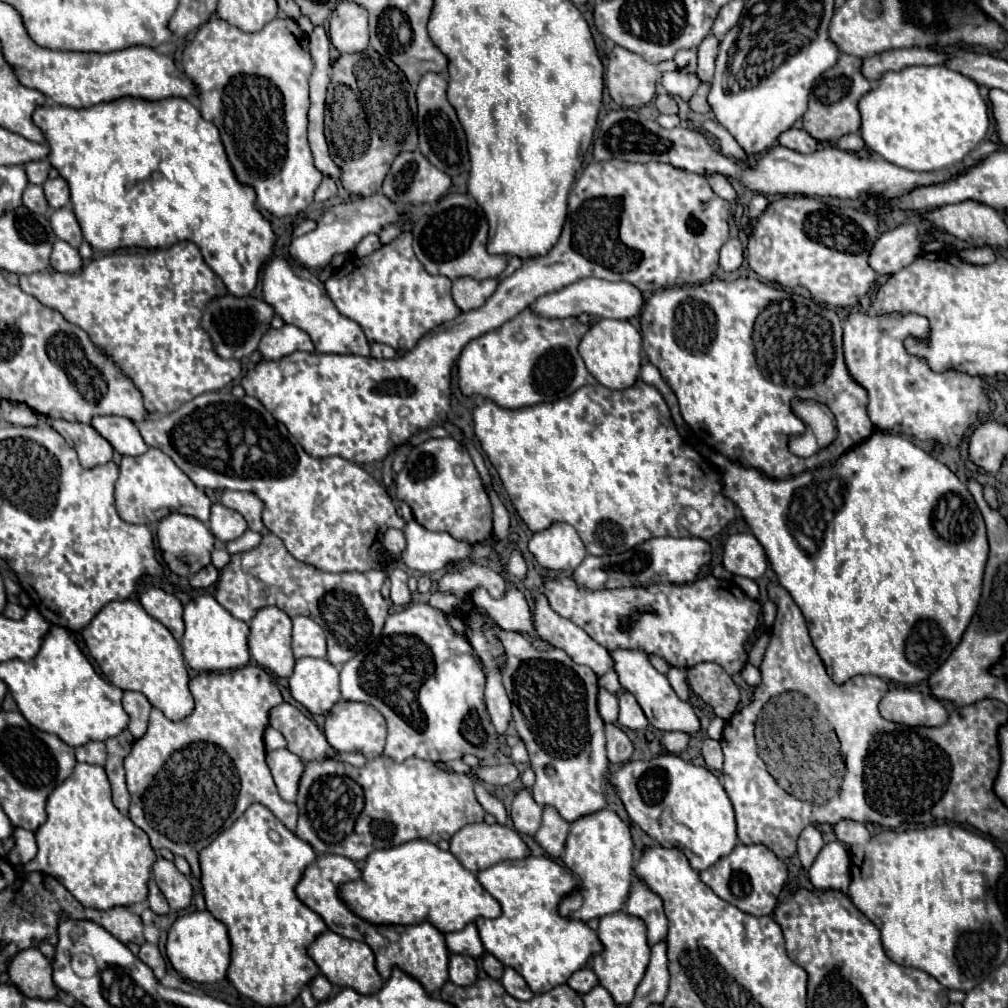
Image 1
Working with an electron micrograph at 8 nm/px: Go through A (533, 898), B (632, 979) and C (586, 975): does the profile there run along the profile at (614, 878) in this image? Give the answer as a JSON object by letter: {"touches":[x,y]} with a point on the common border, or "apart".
{"A":{"touches":[569,895]},"B":{"touches":[611,913]},"C":"apart"}

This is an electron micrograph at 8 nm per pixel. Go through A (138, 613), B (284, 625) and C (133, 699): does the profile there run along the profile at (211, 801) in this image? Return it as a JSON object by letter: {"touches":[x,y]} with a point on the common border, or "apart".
{"A":{"touches":[186,715]},"B":{"touches":[264,669]},"C":{"touches":[147,725]}}

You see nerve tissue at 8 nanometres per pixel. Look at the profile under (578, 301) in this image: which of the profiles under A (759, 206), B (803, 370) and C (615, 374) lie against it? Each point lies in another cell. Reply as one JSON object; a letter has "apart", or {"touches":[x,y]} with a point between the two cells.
{"A":"apart","B":{"touches":[641,308]},"C":{"touches":[614,318]}}

